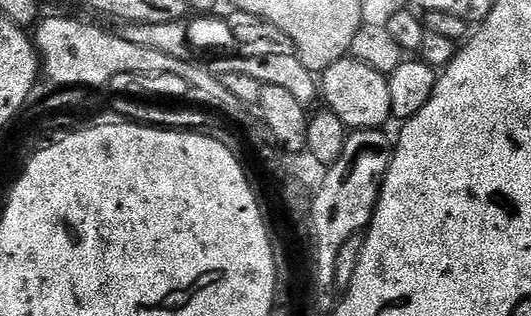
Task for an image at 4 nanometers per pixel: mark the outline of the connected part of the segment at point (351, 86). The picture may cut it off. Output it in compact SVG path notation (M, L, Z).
M346 55L319 77L319 93L323 98L324 108L329 109L345 124L346 130L381 129L391 121L391 105L389 78L384 73L375 71L375 67L367 67L367 63L355 60Z

